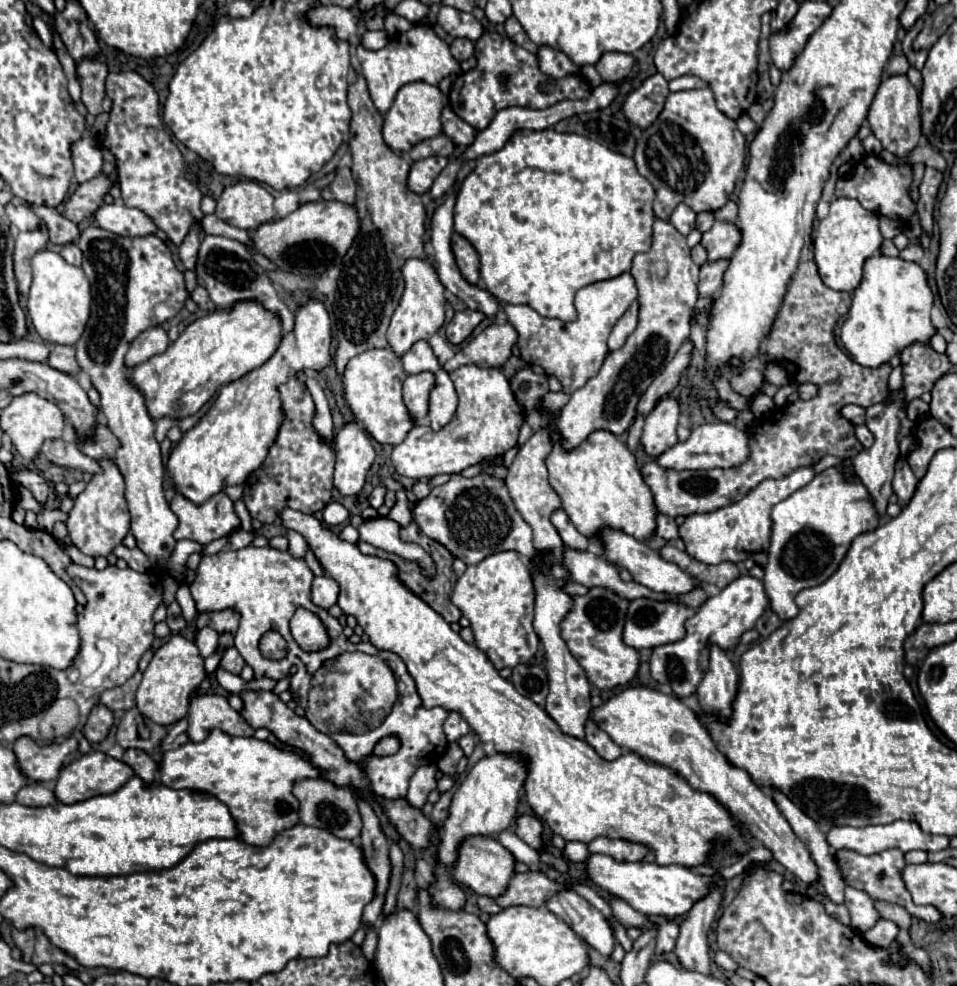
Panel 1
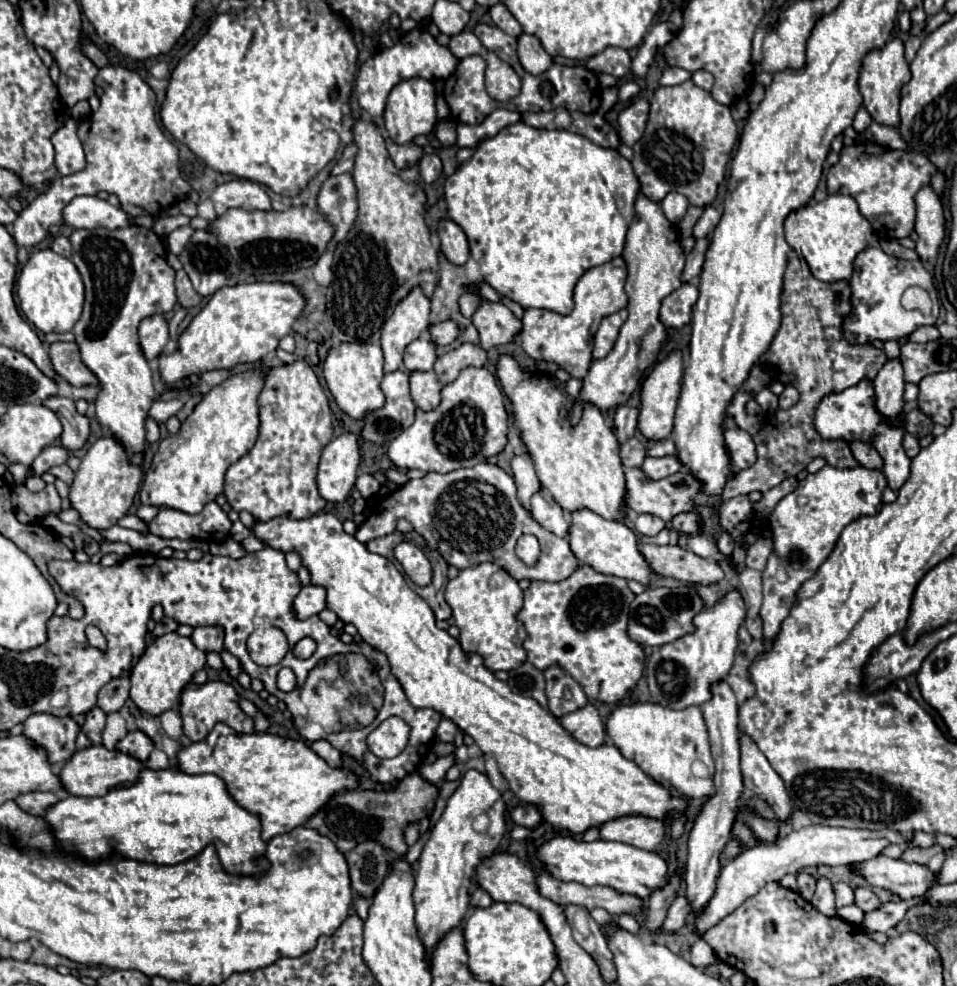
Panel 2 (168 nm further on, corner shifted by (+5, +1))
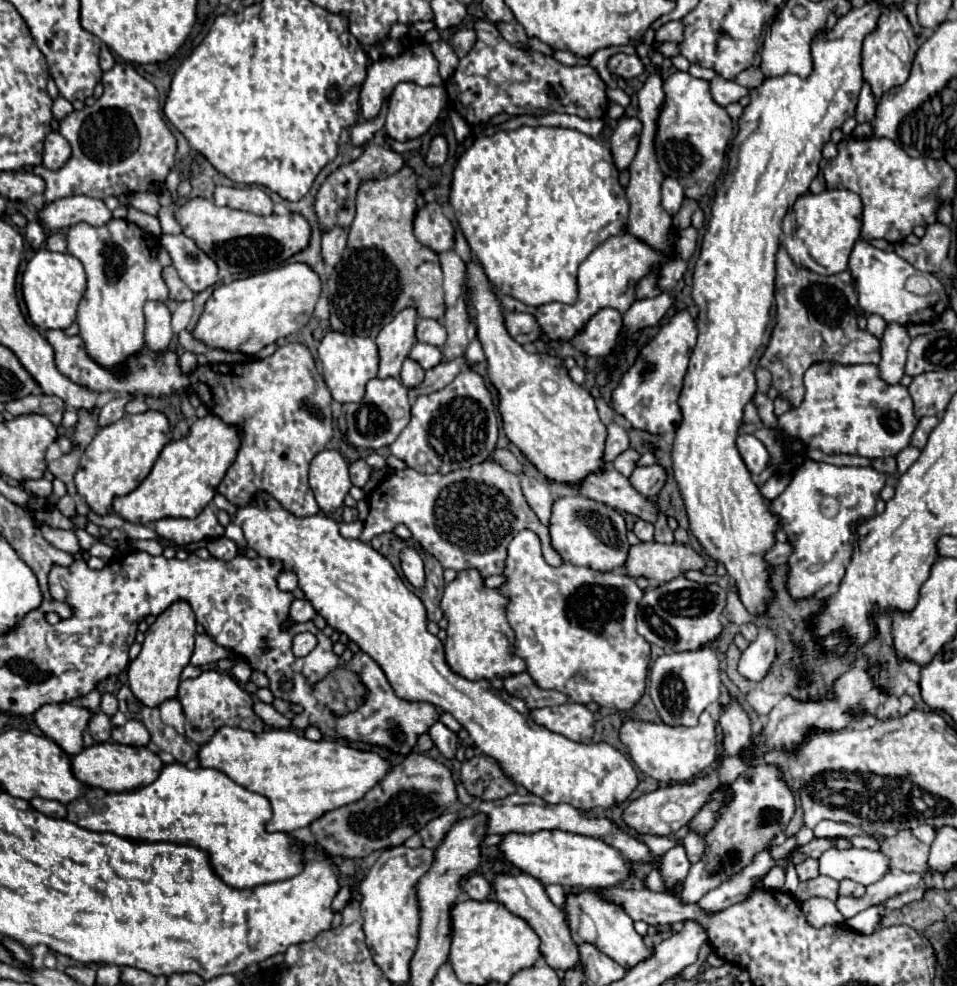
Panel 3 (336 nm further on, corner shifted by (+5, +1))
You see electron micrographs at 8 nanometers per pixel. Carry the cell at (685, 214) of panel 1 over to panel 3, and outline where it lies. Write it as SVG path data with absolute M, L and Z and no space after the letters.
M664 178L662 182L662 206L668 214L676 214L682 206L684 200L684 190L680 188L680 184L672 178Z

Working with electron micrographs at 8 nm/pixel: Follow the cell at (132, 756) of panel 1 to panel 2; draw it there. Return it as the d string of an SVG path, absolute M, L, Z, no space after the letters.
M128 732L128 734L118 742L116 748L118 748L120 752L124 752L124 754L136 758L136 760L140 760L140 762L146 762L148 756L150 756L150 752L154 750L154 744L152 744L152 740L150 740L146 734L142 734L142 732Z

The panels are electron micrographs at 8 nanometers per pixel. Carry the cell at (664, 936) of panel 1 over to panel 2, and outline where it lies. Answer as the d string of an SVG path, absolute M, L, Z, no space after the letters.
M684 896L676 898L676 900L672 902L672 906L668 908L668 916L666 916L662 928L664 928L666 932L676 932L676 930L680 930L680 928L684 926L684 922L686 922L688 914L690 914L690 904L686 902L686 898L684 898Z

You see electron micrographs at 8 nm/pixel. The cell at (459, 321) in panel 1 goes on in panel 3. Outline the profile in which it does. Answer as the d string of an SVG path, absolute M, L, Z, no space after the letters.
M420 318L416 324L416 340L440 348L446 342L446 330L436 320Z

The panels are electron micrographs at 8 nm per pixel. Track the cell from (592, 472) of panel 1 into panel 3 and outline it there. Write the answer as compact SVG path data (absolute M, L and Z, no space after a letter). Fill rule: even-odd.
M476 260L466 264L466 290L468 304L476 312L476 334L488 360L488 376L498 390L498 412L502 416L502 428L508 440L522 450L522 454L538 468L542 476L576 488L588 472L602 470L606 426L598 418L592 394L568 376L568 370L560 358L526 352L522 344L512 340L504 328L500 300ZM544 380L554 380L558 384L556 394L546 394L542 390Z

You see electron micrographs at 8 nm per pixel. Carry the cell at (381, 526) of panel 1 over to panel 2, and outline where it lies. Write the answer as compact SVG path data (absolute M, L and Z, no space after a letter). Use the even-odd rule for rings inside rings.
M476 464L448 474L428 472L420 480L410 480L396 492L378 498L366 522L358 528L354 538L362 544L386 536L396 530L396 520L406 518L414 530L426 538L428 546L436 548L444 560L456 568L468 568L482 562L494 562L506 568L516 580L548 580L560 582L572 576L580 562L572 556L566 538L558 538L544 530L518 502L514 478L494 464ZM522 534L532 534L540 540L540 560L532 566L516 556L516 540Z

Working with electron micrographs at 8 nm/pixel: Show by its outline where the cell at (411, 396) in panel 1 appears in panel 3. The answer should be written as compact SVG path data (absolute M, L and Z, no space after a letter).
M374 378L366 384L366 394L360 402L342 404L338 426L340 432L348 438L356 448L372 448L378 450L382 446L390 446L404 426L410 422L410 404L406 396L406 386L398 378Z

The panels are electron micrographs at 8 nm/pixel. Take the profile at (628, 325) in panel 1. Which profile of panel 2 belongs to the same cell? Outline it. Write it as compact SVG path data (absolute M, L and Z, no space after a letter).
M620 310L602 320L602 324L596 332L596 338L594 338L594 352L592 352L594 358L604 358L612 350L612 346L618 338L618 330L624 324L624 320L626 320L626 310Z

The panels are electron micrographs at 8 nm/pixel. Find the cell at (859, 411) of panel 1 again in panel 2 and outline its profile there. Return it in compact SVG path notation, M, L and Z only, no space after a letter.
M862 380L856 386L840 392L840 394L830 394L822 398L820 406L816 408L816 418L814 418L816 430L822 434L822 438L842 438L846 442L850 440L864 440L874 444L874 448L880 452L884 460L884 476L888 480L888 486L898 492L900 486L906 482L910 476L910 458L906 456L902 448L902 436L904 428L892 428L888 426L882 416L876 412L874 406L874 388L872 382Z

